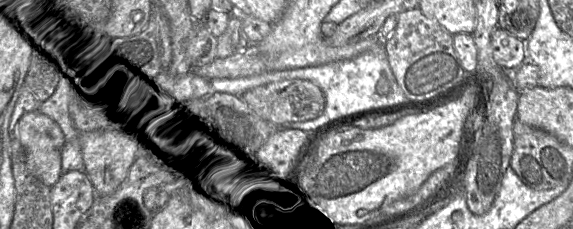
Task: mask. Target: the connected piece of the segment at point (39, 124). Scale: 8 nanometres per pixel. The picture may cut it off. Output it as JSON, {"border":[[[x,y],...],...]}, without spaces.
{"border":[[[39,110],[25,113],[18,122],[28,171],[49,187],[62,175],[62,149],[66,142],[60,126]]]}

